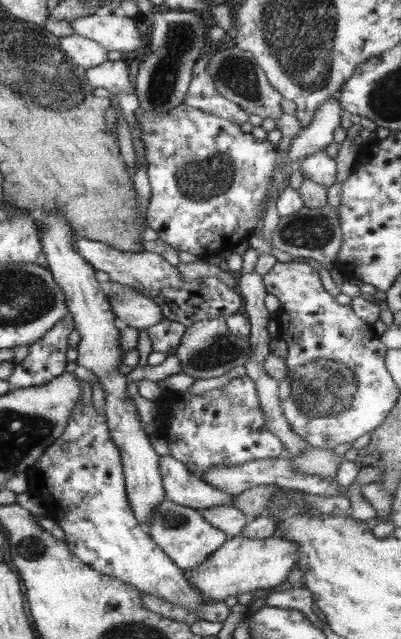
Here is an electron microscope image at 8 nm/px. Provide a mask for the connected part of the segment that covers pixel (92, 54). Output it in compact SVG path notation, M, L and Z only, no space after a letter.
M74 32L59 39L59 48L77 67L91 69L109 60L108 50L97 42Z

